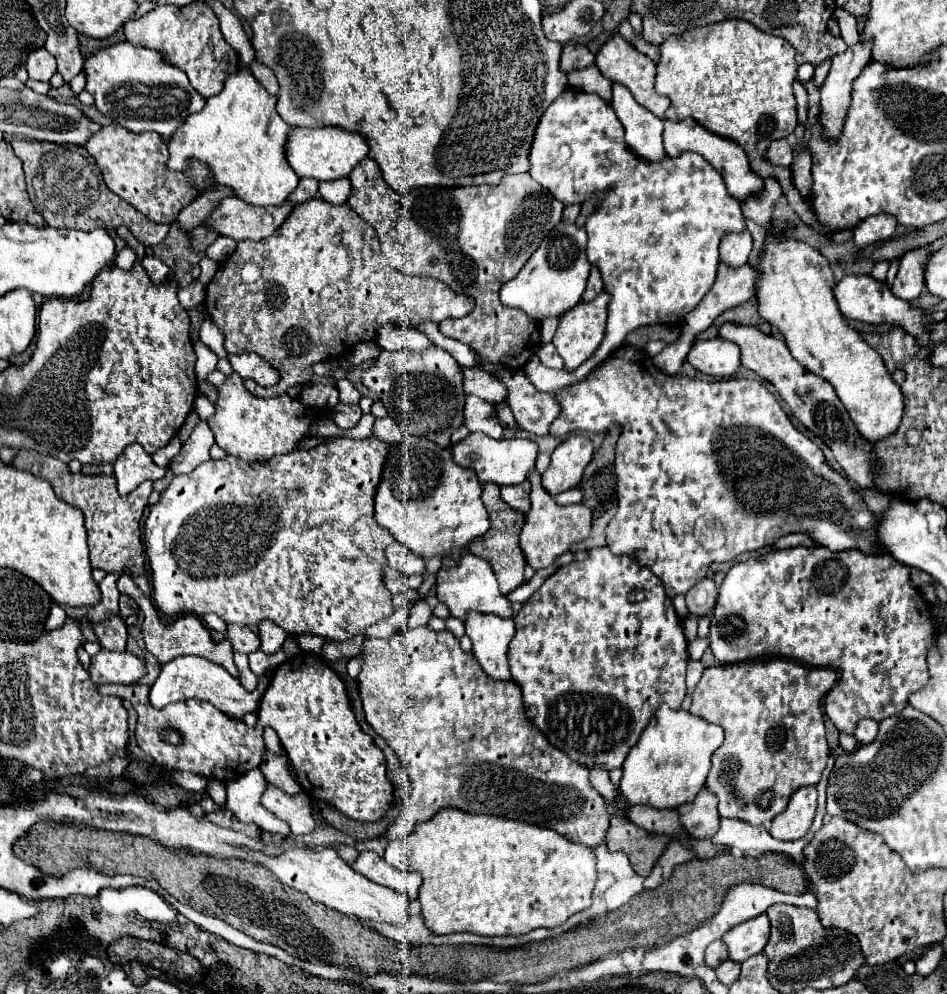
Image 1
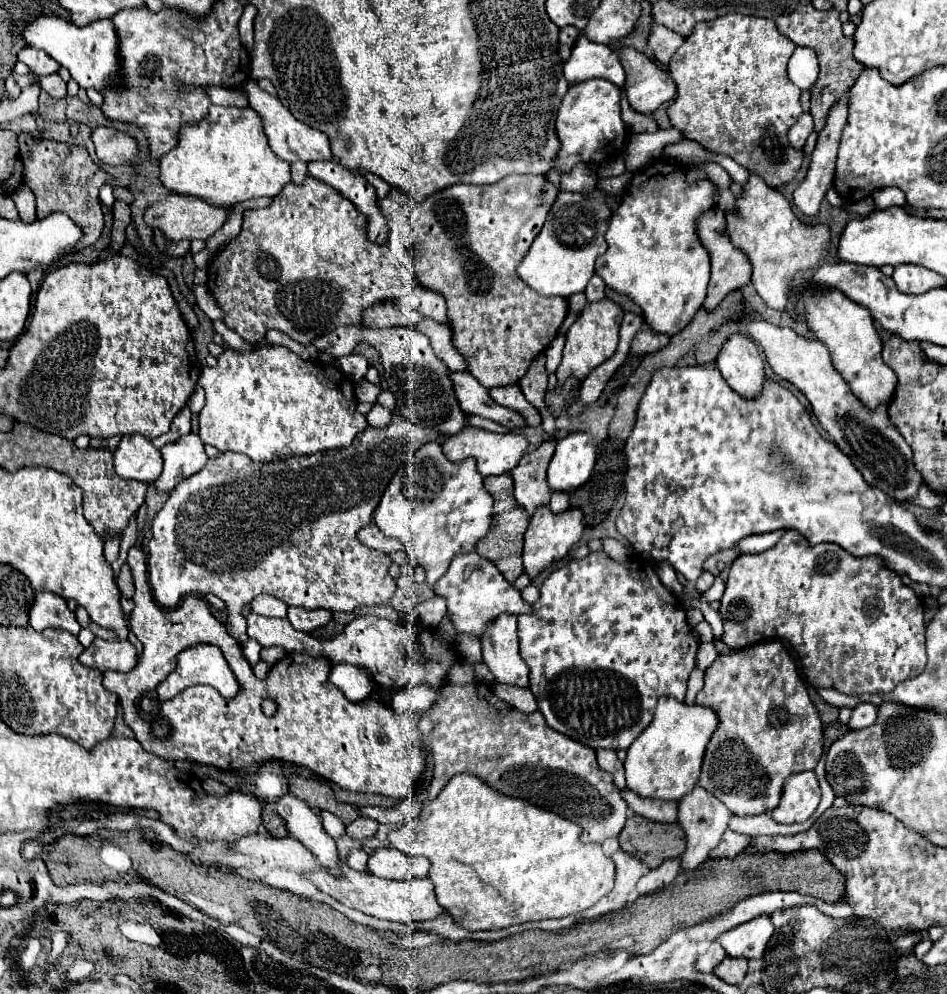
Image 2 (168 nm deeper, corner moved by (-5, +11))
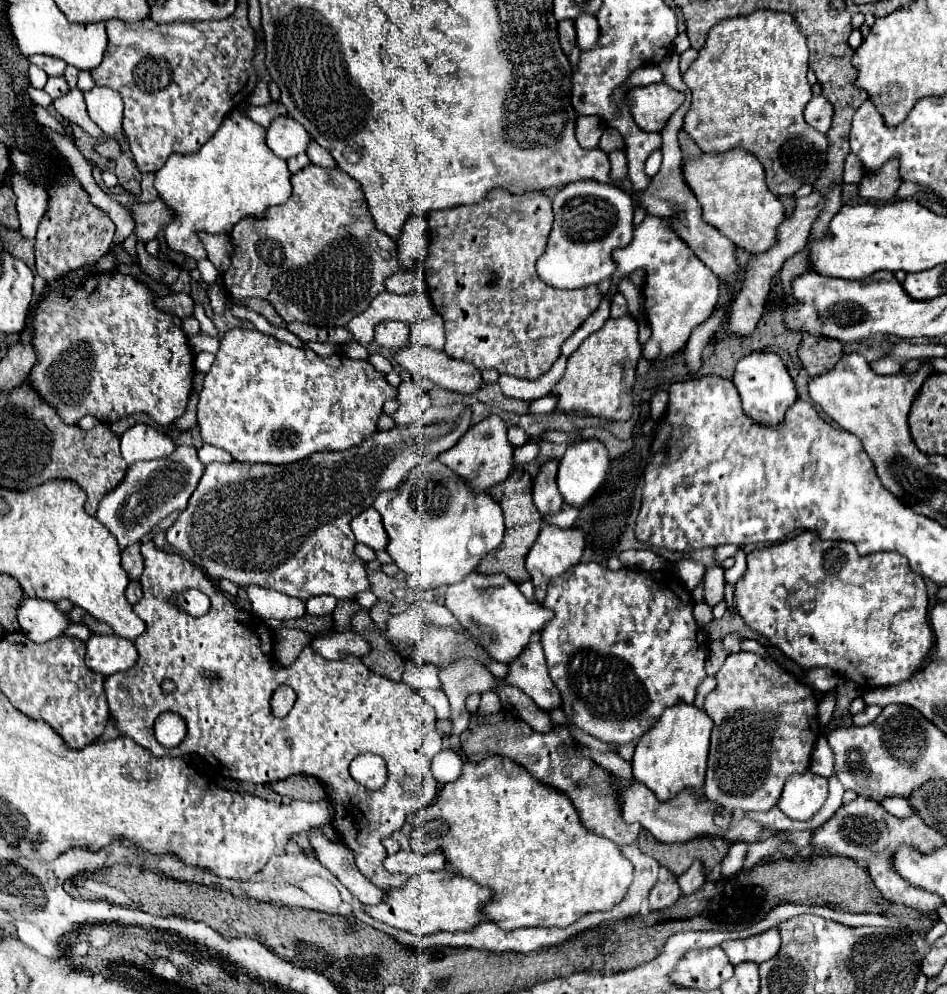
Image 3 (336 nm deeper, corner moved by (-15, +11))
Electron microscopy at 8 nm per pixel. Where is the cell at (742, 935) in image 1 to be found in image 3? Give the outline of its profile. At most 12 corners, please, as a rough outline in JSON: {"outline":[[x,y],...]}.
{"outline":[[772,928],[720,948],[734,966],[762,964],[776,956],[780,932]]}

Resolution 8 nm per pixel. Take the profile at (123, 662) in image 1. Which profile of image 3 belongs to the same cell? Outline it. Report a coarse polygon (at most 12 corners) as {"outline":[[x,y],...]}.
{"outline":[[92,636],[86,666],[104,676],[130,670],[138,650],[120,636]]}

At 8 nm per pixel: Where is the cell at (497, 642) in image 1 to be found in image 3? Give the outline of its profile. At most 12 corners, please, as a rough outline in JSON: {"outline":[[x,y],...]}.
{"outline":[[540,632],[508,662],[506,684],[546,712],[560,708]]}

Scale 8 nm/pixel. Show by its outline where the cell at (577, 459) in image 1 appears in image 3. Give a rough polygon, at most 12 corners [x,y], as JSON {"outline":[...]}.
{"outline":[[596,438],[570,444],[558,466],[566,504],[584,506],[608,472]]}

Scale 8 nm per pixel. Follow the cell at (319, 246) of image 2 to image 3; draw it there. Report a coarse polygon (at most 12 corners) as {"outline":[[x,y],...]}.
{"outline":[[306,166],[222,286],[346,326],[402,272],[362,186]]}

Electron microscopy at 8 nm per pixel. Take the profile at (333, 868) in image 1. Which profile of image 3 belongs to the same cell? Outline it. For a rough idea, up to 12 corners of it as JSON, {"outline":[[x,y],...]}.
{"outline":[[452,872],[386,890],[372,918],[414,934],[470,930],[492,892]]}

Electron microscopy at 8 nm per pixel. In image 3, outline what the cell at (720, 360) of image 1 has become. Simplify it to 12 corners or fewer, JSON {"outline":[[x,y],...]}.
{"outline":[[756,350],[732,382],[744,412],[778,426],[798,398],[782,358]]}

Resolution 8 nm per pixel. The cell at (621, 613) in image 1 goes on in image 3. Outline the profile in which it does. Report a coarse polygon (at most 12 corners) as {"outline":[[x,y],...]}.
{"outline":[[674,572],[548,584],[576,730],[628,744],[694,702],[708,638]]}

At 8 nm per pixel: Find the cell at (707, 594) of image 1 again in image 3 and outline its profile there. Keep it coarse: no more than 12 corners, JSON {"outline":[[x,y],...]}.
{"outline":[[724,568],[704,576],[704,598],[716,606],[724,598]]}

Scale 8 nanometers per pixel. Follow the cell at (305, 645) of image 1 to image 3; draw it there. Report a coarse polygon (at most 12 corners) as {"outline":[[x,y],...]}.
{"outline":[[316,596],[306,602],[310,616],[328,616],[338,600]]}

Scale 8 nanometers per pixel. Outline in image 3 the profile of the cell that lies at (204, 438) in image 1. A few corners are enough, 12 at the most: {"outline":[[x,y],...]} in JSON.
{"outline":[[194,446],[128,466],[96,518],[120,550],[186,506],[206,468]]}

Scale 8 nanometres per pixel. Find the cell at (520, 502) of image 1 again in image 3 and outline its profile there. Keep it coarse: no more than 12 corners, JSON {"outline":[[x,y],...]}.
{"outline":[[558,458],[538,468],[532,498],[540,514],[564,504],[556,486]]}

